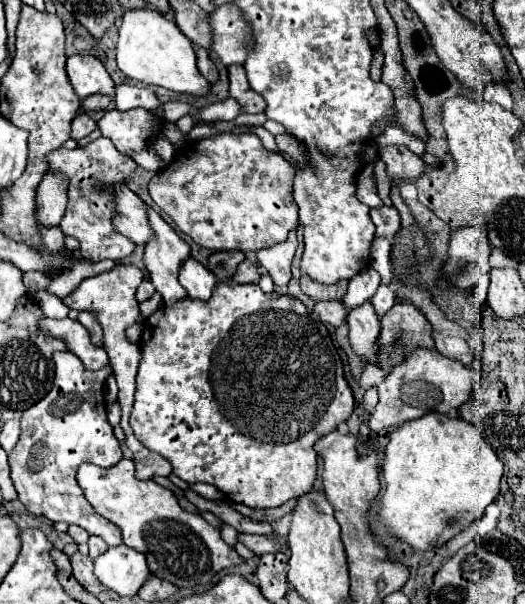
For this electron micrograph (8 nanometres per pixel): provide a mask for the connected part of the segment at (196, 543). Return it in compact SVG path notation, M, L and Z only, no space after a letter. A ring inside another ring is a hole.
M124 458L112 468L98 468L94 464L84 464L78 470L78 484L84 490L86 500L94 506L94 510L122 530L122 542L146 556L150 572L158 578L172 582L178 588L194 588L198 584L206 584L222 568L242 564L242 558L238 556L238 552L220 538L218 528L210 526L200 514L186 512L184 508L180 508L176 496L168 488L158 486L154 480L144 480L144 482L138 480L134 476L132 460Z

